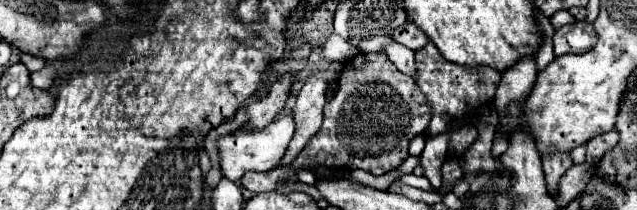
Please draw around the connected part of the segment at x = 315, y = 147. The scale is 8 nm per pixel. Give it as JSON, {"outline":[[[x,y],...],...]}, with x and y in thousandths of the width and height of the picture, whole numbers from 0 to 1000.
{"outline":[[[564,252],[538,300],[529,443],[513,481],[507,529],[507,595],[457,795],[425,805],[419,824],[385,824],[378,881],[397,919],[429,910],[435,871],[447,852],[466,862],[466,805],[488,805],[488,786],[570,805],[582,833],[611,824],[639,757],[645,662],[670,624],[677,557],[680,538],[673,538],[673,490],[655,424],[648,367],[633,357],[604,252]]]}

